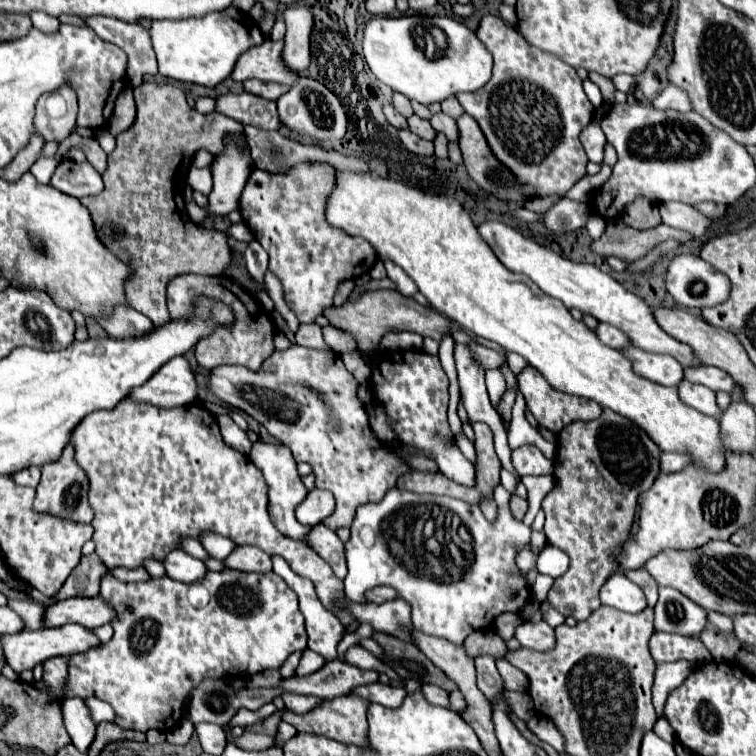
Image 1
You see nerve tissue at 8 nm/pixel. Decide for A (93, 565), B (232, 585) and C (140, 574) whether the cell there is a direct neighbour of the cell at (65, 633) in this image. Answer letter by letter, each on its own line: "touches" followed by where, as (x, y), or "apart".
A: apart
B: touches (85, 651)
C: apart

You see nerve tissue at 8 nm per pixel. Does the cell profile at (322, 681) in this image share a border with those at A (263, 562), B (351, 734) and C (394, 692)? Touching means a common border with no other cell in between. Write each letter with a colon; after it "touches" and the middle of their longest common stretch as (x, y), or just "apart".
A: apart
B: touches (336, 696)
C: touches (364, 684)

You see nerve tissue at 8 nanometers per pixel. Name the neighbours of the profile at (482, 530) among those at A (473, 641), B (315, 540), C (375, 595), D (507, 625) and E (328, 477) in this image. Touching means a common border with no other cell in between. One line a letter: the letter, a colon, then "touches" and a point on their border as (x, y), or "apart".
A: touches (475, 631)
B: touches (346, 561)
C: touches (380, 585)
D: touches (502, 613)
E: touches (370, 502)

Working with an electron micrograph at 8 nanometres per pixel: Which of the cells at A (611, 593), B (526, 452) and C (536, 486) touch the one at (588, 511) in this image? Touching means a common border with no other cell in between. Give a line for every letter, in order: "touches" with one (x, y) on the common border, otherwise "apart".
A: touches (602, 585)
B: touches (554, 468)
C: touches (549, 491)

